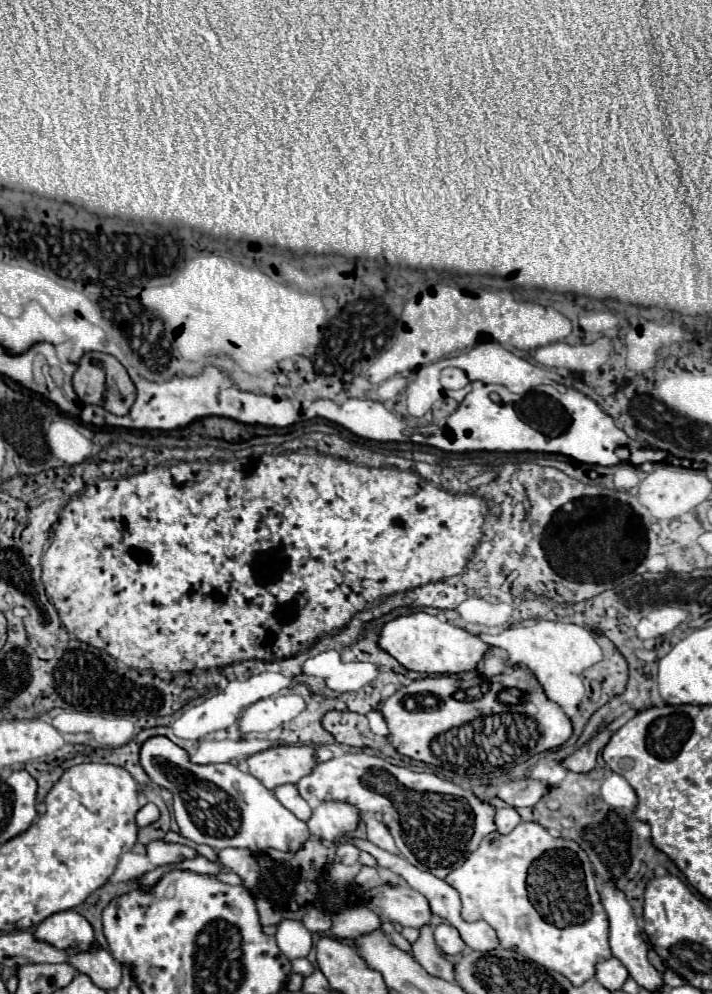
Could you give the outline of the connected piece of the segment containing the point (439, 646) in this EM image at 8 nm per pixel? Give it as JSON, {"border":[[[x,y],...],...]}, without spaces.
{"border":[[[417,611],[409,615],[399,615],[387,623],[383,623],[379,631],[379,649],[397,659],[405,669],[419,673],[461,673],[475,669],[481,661],[483,653],[489,649],[487,643],[467,633],[461,627],[455,627],[447,621],[439,621],[437,617]]]}

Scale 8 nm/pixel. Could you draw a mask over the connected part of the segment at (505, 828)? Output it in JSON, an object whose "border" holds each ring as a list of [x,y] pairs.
{"border":[[[513,807],[499,809],[495,815],[495,825],[497,825],[499,833],[511,833],[519,823],[521,823],[521,817],[519,817],[517,809],[513,809]]]}

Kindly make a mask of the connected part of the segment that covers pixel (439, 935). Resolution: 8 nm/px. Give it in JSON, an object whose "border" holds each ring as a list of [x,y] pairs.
{"border":[[[441,923],[439,927],[435,927],[435,939],[437,939],[437,947],[447,955],[457,955],[463,953],[465,949],[459,931],[449,923]]]}

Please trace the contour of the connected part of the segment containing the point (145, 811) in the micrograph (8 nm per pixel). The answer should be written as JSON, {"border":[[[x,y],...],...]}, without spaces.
{"border":[[[147,803],[141,807],[141,811],[137,813],[137,825],[139,827],[147,827],[151,823],[155,823],[159,819],[159,809],[153,803]]]}

